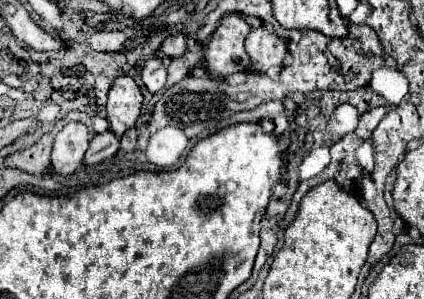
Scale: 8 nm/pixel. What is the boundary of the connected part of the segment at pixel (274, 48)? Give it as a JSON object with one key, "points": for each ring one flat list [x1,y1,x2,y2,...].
{"points":[[251,28,249,36,245,38,245,50,251,58,253,72,267,72,273,66,281,66,287,54,287,44,275,32,267,28]]}

